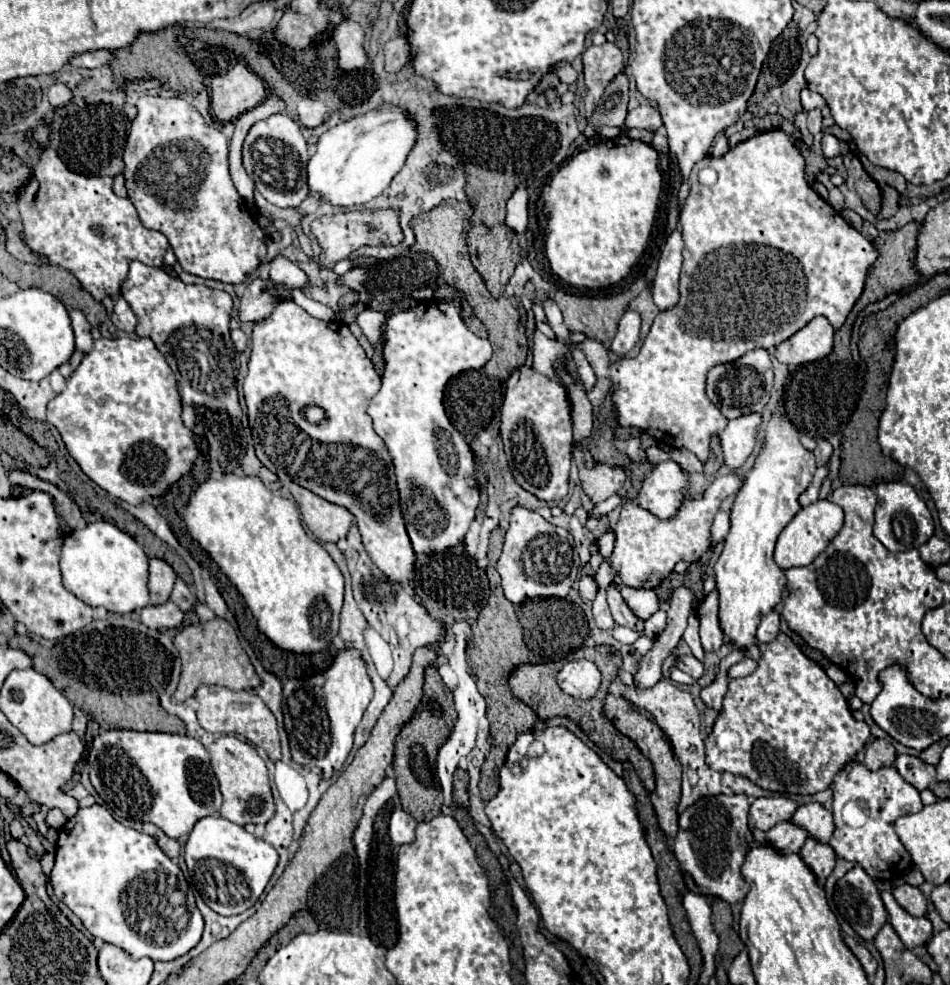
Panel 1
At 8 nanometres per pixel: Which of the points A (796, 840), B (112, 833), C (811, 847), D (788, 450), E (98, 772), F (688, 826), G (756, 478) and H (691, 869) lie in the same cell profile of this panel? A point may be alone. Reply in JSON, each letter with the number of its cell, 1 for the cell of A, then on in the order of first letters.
{"A":1,"B":2,"C":3,"D":4,"E":5,"F":6,"G":4,"H":6}

